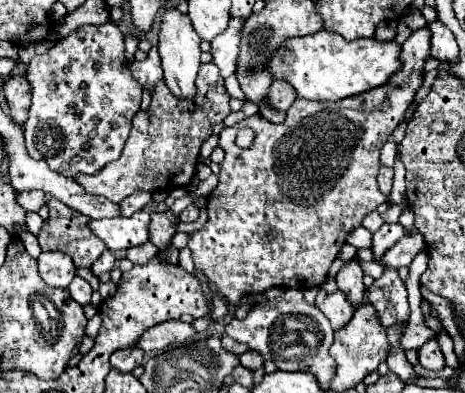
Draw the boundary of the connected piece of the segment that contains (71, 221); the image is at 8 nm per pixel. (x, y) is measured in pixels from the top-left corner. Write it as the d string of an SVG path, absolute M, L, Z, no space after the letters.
M56 198L48 202L50 218L38 232L42 250L60 250L72 256L74 264L92 266L92 262L106 250L104 242L90 230L90 218L78 214Z

